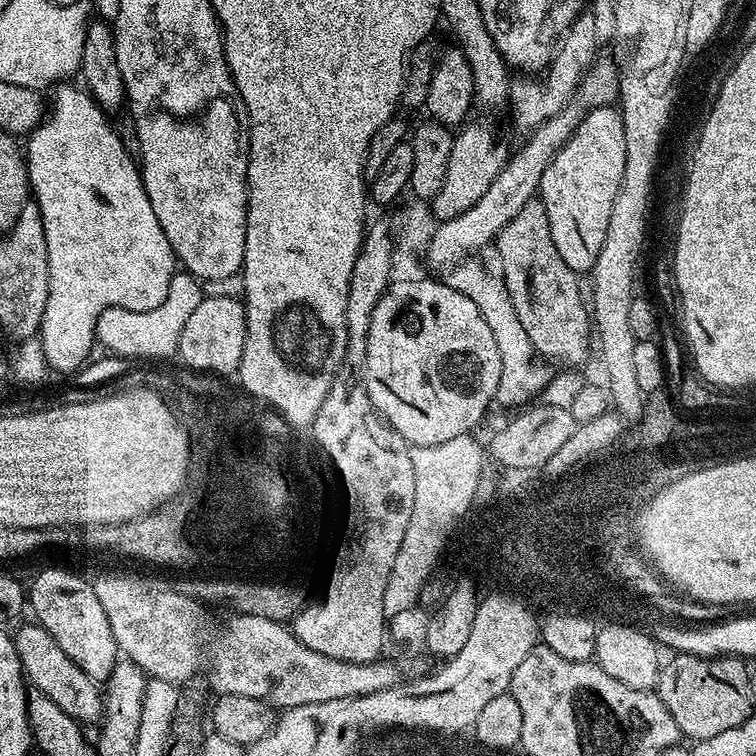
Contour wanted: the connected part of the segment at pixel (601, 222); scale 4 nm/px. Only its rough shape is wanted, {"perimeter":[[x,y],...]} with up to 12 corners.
{"perimeter":[[612,106],[587,109],[538,199],[570,270],[591,273],[625,170]]}

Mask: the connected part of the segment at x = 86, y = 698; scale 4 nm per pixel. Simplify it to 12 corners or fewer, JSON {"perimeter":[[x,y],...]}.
{"perimeter":[[40,624],[14,632],[31,687],[81,726],[104,715],[102,688]]}

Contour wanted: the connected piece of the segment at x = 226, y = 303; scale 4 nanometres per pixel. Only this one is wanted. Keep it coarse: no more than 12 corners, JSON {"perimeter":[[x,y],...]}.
{"perimeter":[[205,295],[182,329],[183,367],[221,378],[240,367],[246,318]]}

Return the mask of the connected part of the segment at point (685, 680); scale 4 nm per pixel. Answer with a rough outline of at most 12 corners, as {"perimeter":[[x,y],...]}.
{"perimeter":[[673,655],[658,695],[695,742],[753,715],[734,656]]}

